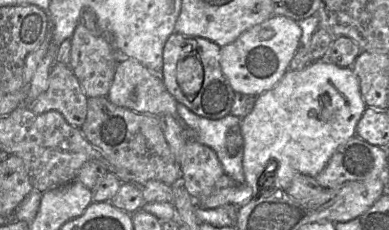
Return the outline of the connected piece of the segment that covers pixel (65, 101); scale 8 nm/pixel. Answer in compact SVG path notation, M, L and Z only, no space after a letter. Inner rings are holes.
M56 62L48 77L48 88L28 106L36 114L58 111L72 126L81 128L87 114L87 100L69 65Z

